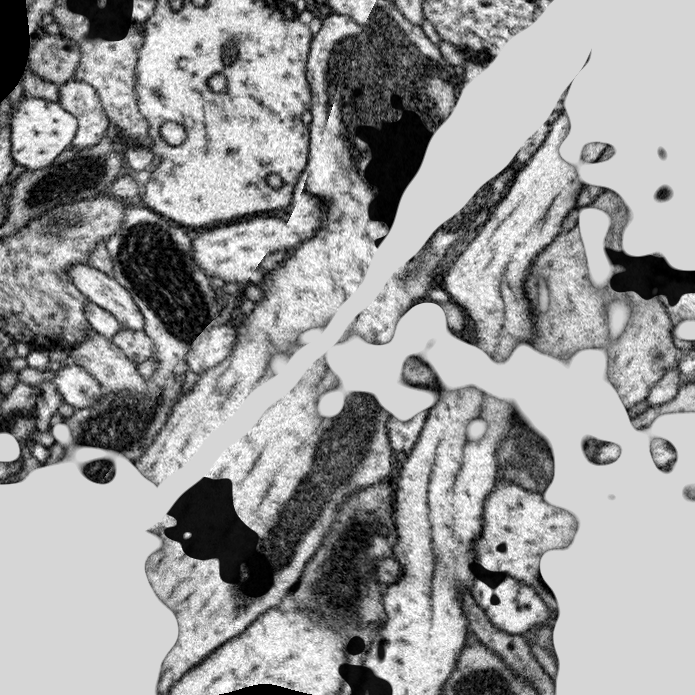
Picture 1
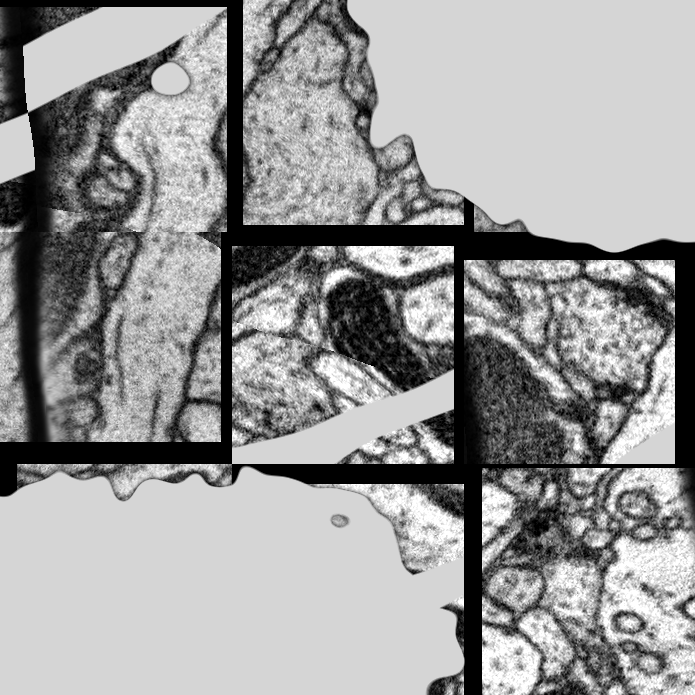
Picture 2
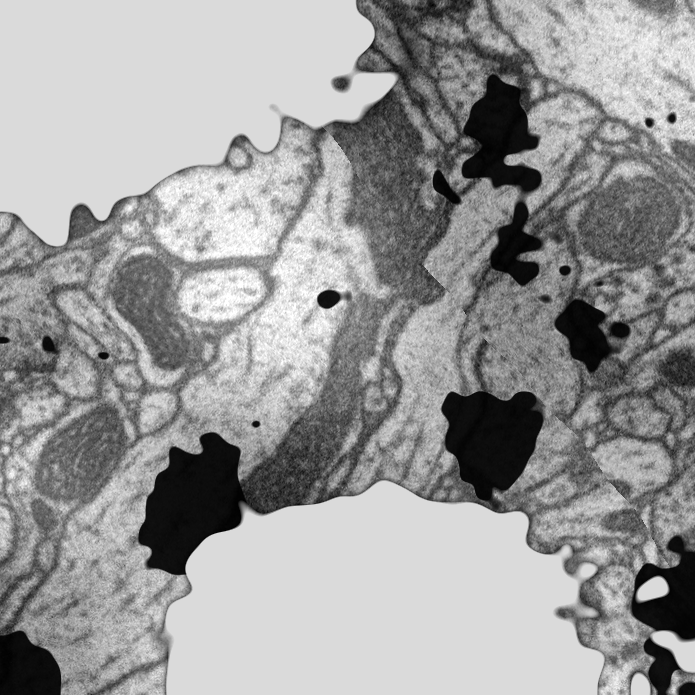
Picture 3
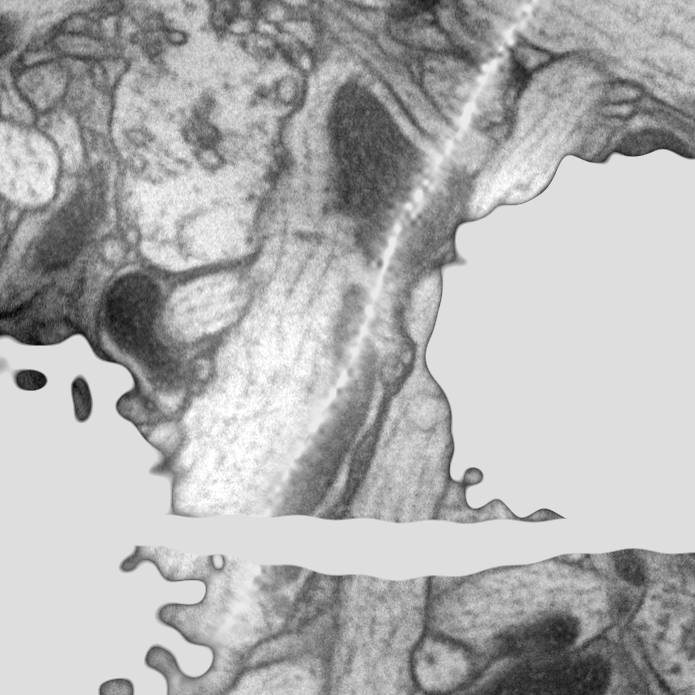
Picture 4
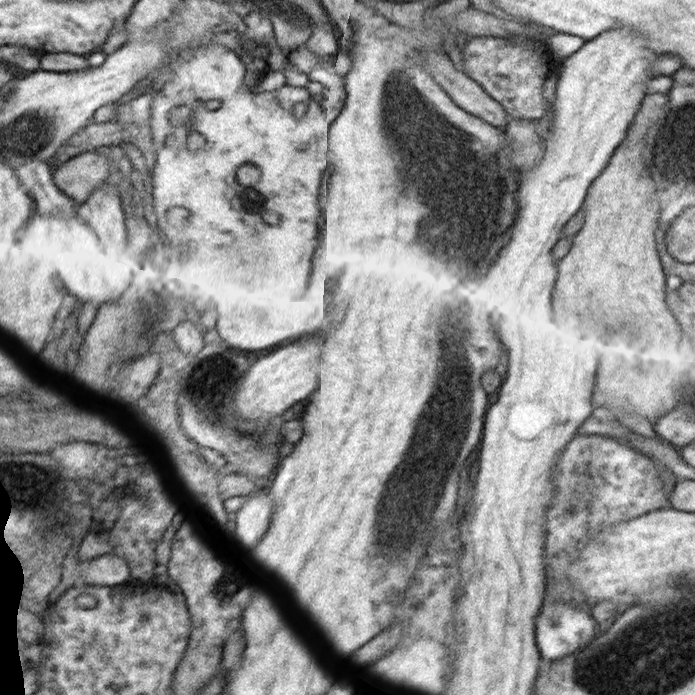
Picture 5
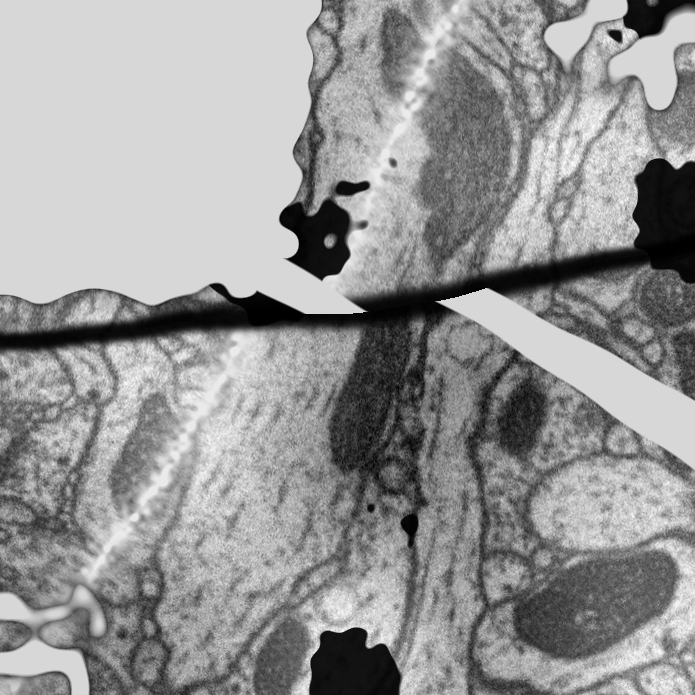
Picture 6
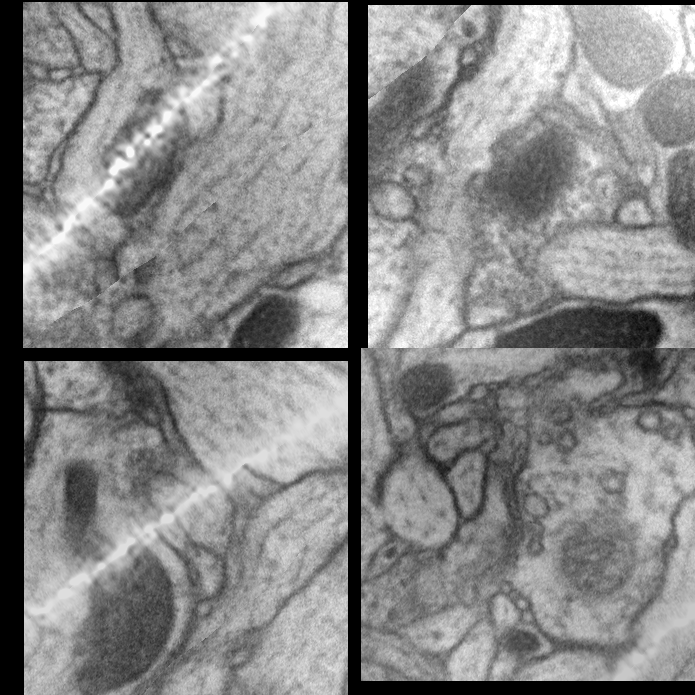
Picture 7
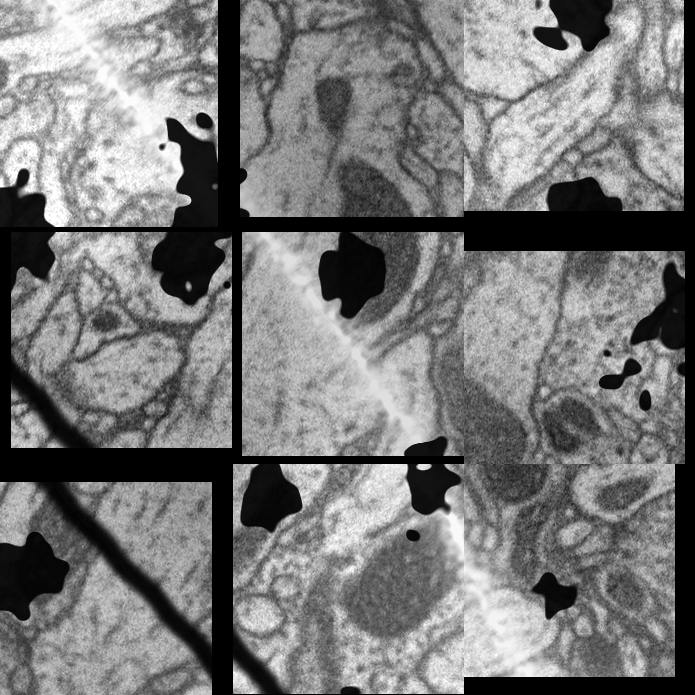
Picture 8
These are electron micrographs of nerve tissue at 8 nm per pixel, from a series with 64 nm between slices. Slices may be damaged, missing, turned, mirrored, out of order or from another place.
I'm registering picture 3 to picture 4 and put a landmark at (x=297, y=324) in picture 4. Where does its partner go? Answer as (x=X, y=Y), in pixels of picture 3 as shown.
(x=301, y=327)

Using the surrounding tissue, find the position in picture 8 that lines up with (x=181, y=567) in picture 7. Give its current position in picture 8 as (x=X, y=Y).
(x=423, y=197)

